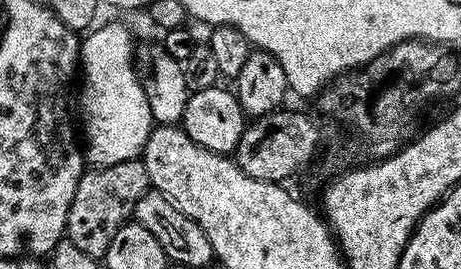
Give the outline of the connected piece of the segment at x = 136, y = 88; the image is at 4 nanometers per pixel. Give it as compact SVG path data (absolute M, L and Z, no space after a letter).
M107 23L104 27L96 26L94 29L88 30L82 36L81 46L79 48L79 62L81 64L81 83L83 79L83 88L79 91L79 115L83 118L83 131L87 134L87 143L85 139L85 159L88 164L97 167L108 167L109 165L117 165L117 161L129 161L130 159L138 159L143 154L143 146L145 141L151 135L153 120L151 110L149 109L149 101L145 97L145 89L139 80L139 73L135 69L135 53L136 44L131 44L131 31L123 23Z

